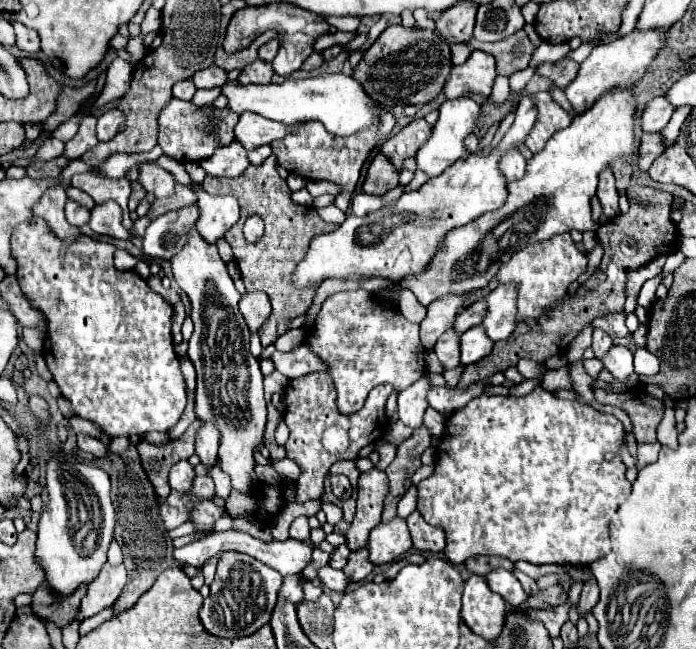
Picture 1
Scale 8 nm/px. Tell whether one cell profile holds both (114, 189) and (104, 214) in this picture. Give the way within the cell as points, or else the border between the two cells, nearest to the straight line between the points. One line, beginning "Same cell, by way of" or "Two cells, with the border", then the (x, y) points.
Two cells, with the border (96, 205), (103, 204), (108, 200), (117, 202), (123, 212), (122, 224), (124, 228), (130, 231)

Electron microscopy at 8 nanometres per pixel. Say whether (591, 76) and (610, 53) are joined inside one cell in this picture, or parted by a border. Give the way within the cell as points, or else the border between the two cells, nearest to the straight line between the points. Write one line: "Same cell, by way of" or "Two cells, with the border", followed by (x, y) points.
Same cell, by way of (603, 67)

